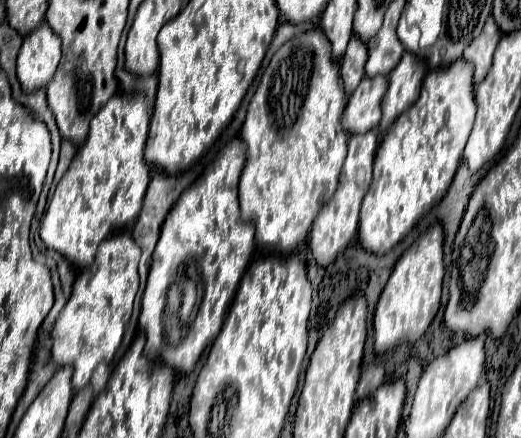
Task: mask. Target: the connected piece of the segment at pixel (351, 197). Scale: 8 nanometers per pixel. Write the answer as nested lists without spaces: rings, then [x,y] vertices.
[[[374,131],[350,135],[348,157],[346,157],[342,173],[340,173],[338,189],[336,189],[334,197],[322,207],[322,211],[318,213],[318,217],[312,223],[312,231],[310,231],[310,249],[320,267],[330,265],[336,259],[336,255],[340,251],[344,251],[346,245],[356,237],[358,211],[360,211],[360,203],[368,191],[368,185],[372,181],[372,161],[376,155],[376,147],[378,147],[378,137]]]

